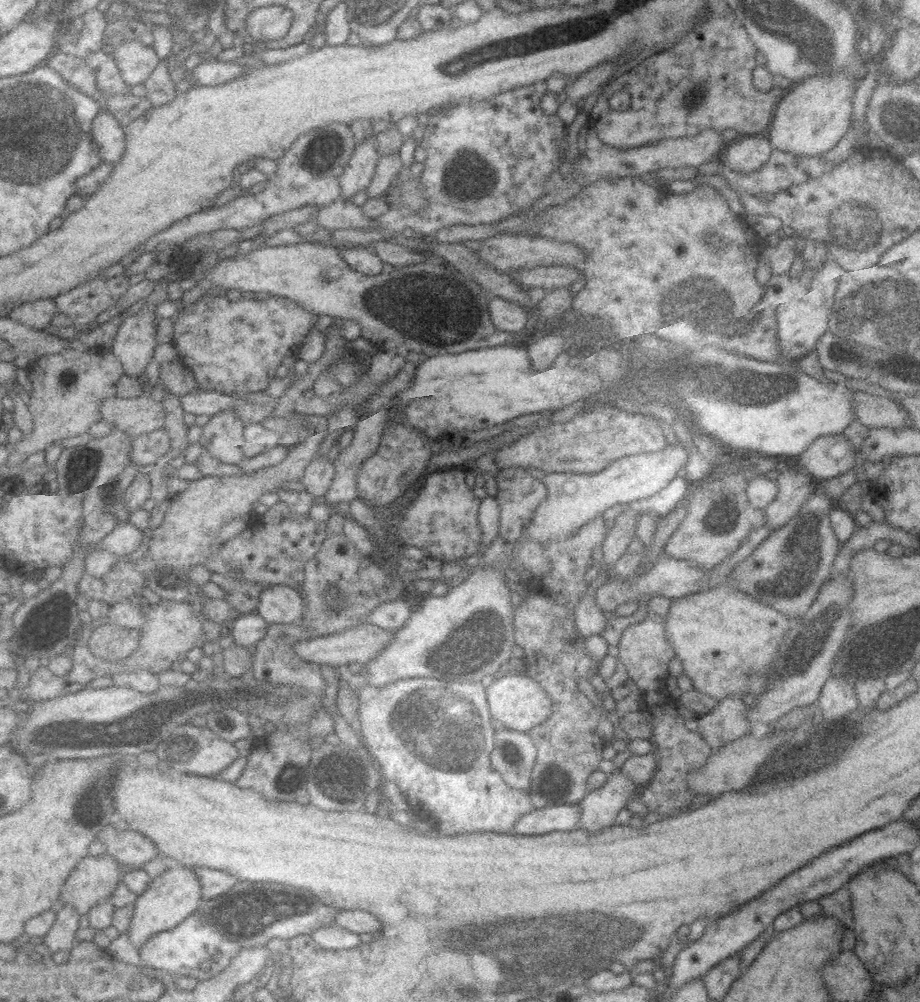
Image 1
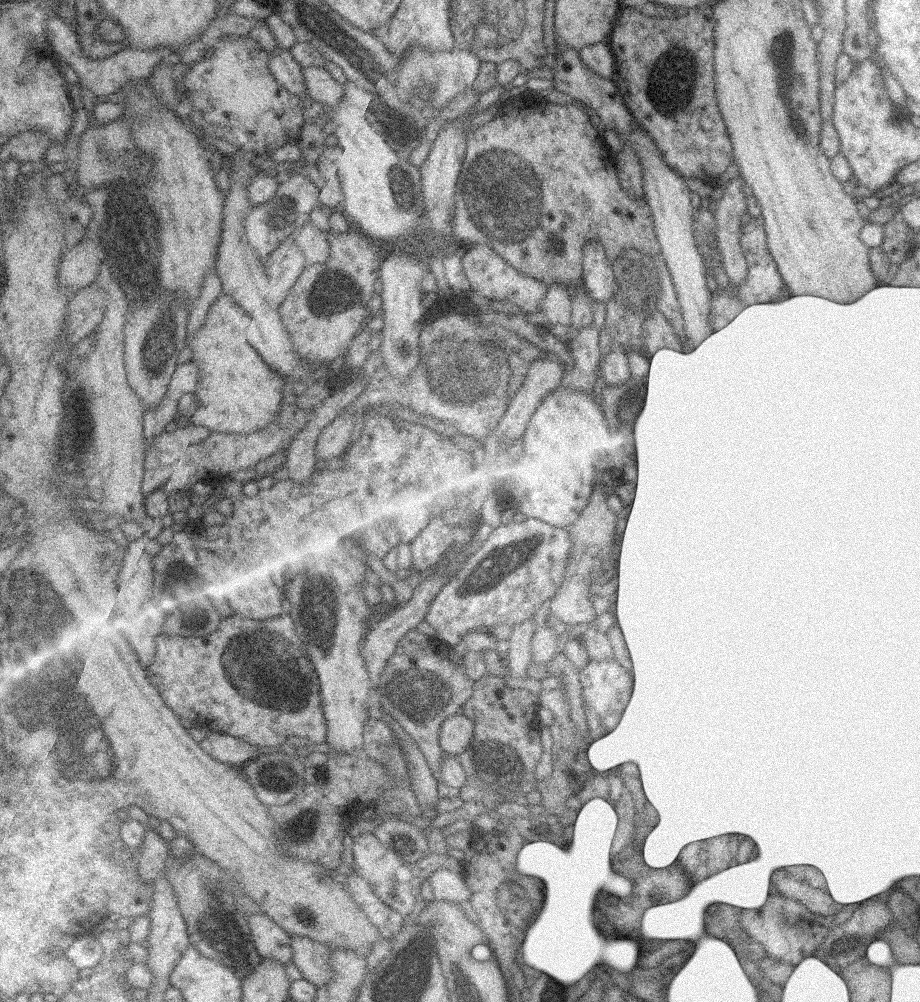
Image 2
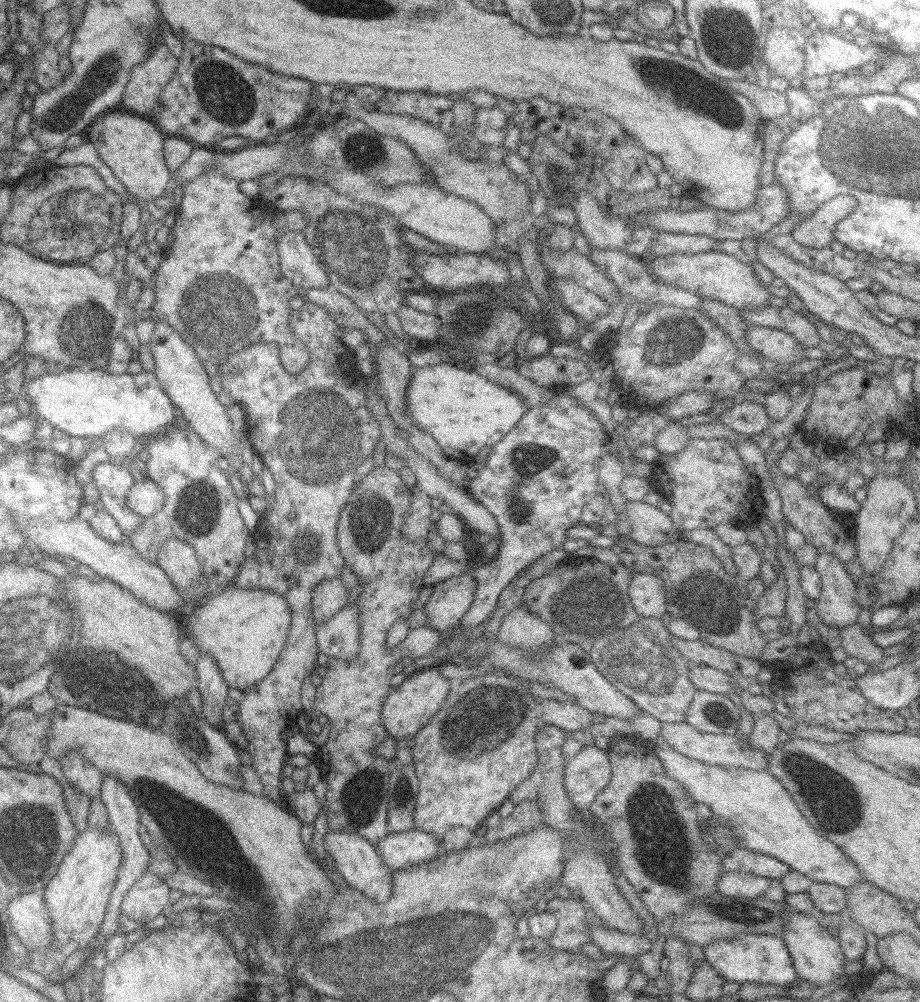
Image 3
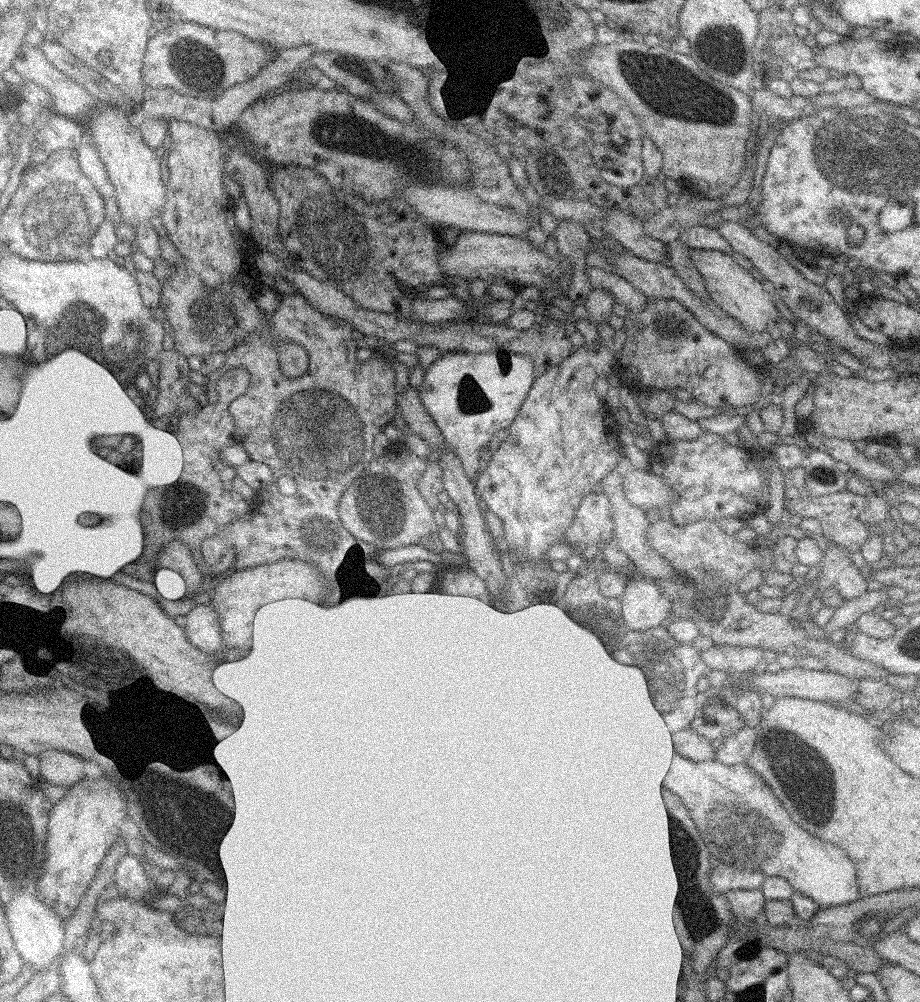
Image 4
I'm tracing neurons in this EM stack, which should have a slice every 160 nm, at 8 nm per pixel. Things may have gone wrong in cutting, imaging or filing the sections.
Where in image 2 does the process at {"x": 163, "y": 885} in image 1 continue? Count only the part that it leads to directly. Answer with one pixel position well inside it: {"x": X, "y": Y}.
{"x": 266, "y": 990}

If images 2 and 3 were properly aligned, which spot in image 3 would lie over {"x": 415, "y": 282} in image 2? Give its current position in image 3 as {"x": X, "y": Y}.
{"x": 235, "y": 431}

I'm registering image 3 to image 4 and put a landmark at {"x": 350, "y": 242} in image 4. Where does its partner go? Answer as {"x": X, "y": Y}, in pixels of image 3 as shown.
{"x": 368, "y": 255}

